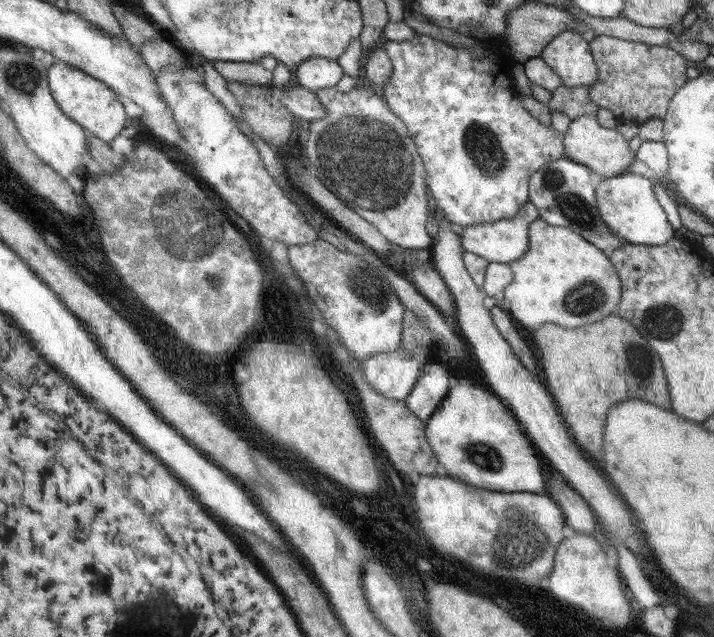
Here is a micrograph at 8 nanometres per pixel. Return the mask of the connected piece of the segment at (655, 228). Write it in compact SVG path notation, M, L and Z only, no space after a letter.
M624 172L615 177L604 178L596 191L599 211L608 228L621 239L635 245L662 246L674 238L674 228L670 226L666 212L658 204L650 178Z

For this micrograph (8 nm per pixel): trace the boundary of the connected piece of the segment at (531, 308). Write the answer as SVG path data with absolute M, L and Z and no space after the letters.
M540 218L530 226L530 248L521 259L509 264L515 275L504 290L505 310L510 318L534 330L550 322L562 328L576 328L616 313L621 280L607 254L570 228L557 227Z

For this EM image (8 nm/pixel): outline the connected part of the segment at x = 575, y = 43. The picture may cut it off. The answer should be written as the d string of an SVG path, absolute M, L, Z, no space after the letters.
M584 32L560 33L542 49L539 57L560 76L563 86L586 87L598 82L599 67Z

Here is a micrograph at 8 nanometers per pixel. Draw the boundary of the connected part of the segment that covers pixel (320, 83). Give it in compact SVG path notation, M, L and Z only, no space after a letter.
M312 57L299 64L295 75L296 84L306 90L316 92L321 89L336 87L344 72L337 60L324 57Z

